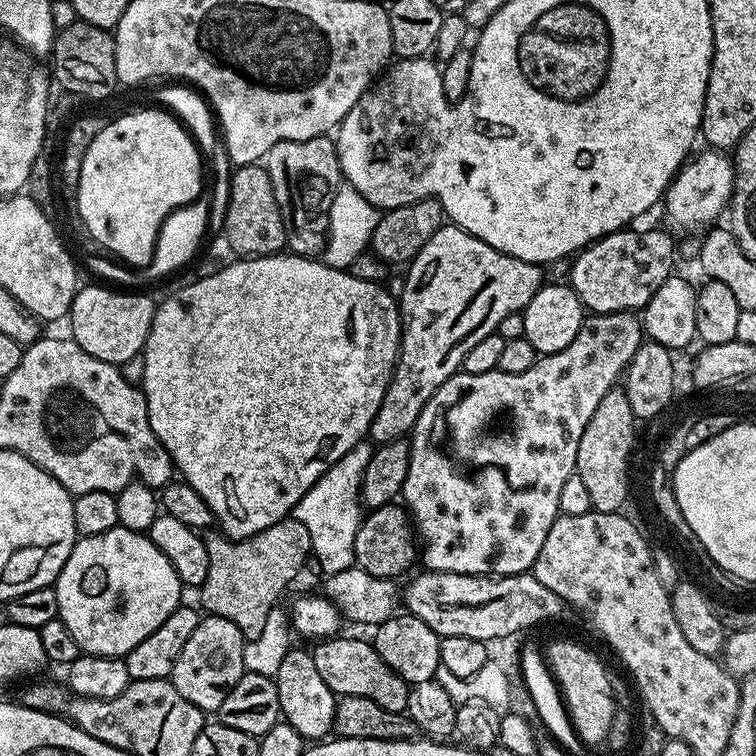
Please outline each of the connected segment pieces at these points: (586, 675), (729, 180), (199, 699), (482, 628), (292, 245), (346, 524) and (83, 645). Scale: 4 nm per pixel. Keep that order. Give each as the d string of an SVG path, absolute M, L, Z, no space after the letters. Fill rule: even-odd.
M556 640L546 648L546 661L549 671L560 689L568 717L576 731L578 740L585 746L603 745L608 739L610 722L614 722L614 714L618 704L612 697L612 680L604 669L604 664L588 648L575 644L572 640Z
M704 150L701 156L693 155L685 163L684 167L677 171L676 177L668 185L664 193L662 209L668 215L668 220L676 228L688 232L684 234L696 234L709 226L715 225L720 215L725 215L732 199L732 187L736 170L731 159L728 160L723 151ZM716 220L716 221L715 221ZM708 224L708 225L707 225ZM700 228L700 229L699 229Z
M205 615L198 622L198 630L190 634L182 654L178 654L178 662L174 662L171 682L186 698L186 702L194 702L206 714L219 713L226 694L230 694L238 678L244 676L245 638L242 630L234 626L234 622L226 622L226 618Z
M420 570L405 588L403 585L402 604L441 639L476 638L487 644L556 618L568 608L558 594L543 586L531 572L493 577Z
M319 136L278 142L268 151L266 167L274 186L274 198L278 198L280 213L289 231L287 247L298 256L319 257L328 243L330 205L342 183L335 139Z
M368 442L355 444L350 451L342 454L295 506L294 519L302 522L306 530L310 530L310 546L314 564L321 568L324 576L338 574L338 570L346 570L353 567L356 562L354 554L354 538L360 529L362 519L362 501L360 499L360 487L362 486L362 474L366 474L366 466L374 451L373 445Z
M119 526L106 530L106 534L79 537L54 587L60 611L58 618L66 630L74 634L74 642L78 642L81 653L90 656L127 656L146 634L154 634L154 630L158 630L158 626L162 626L162 622L166 622L172 611L182 604L182 585L174 566L170 566L170 558L166 558L145 533L131 532Z

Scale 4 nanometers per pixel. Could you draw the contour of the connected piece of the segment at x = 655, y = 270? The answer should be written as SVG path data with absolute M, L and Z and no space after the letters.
M652 228L649 232L632 232L633 230L621 230L611 232L609 236L603 236L586 248L581 248L575 253L572 264L572 280L570 286L578 294L580 303L584 305L589 313L610 314L611 312L631 312L643 310L654 298L654 290L666 282L666 278L673 275L672 263L678 256L678 244L675 244L670 237L658 229Z

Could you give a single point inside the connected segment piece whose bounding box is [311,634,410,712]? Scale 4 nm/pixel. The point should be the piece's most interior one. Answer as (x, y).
(350, 667)

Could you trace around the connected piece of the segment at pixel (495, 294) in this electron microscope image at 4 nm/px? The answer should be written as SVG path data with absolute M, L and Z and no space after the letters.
M448 222L440 227L426 246L407 265L404 276L404 289L398 292L400 305L400 352L396 356L396 368L388 383L382 406L374 414L374 422L368 427L368 436L377 445L388 444L392 440L407 437L422 414L422 406L457 372L461 371L466 353L482 338L499 329L502 318L515 312L523 313L524 308L538 294L545 283L541 265L522 262L510 254L486 246L482 238L462 230L458 225Z

